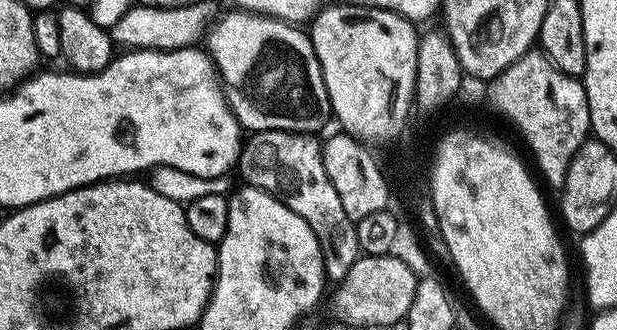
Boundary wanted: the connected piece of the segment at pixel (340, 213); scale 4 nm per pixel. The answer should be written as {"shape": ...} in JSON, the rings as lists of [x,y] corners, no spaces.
{"shape":[[[268,130],[267,132],[252,132],[245,137],[242,145],[242,152],[238,156],[236,165],[237,171],[242,171],[242,176],[247,185],[251,188],[263,188],[265,192],[272,193],[280,202],[284,202],[284,206],[288,206],[288,210],[292,210],[296,214],[300,214],[300,218],[304,218],[304,222],[308,222],[308,226],[312,226],[312,234],[316,234],[316,238],[320,242],[321,257],[324,258],[324,266],[326,277],[329,281],[337,282],[344,278],[344,275],[351,269],[355,261],[358,260],[361,252],[356,238],[356,221],[348,218],[348,214],[344,214],[344,206],[340,202],[340,194],[336,194],[336,186],[332,186],[332,182],[328,178],[328,170],[324,170],[324,158],[322,157],[323,141],[317,135],[309,132],[285,132],[284,130]]]}

